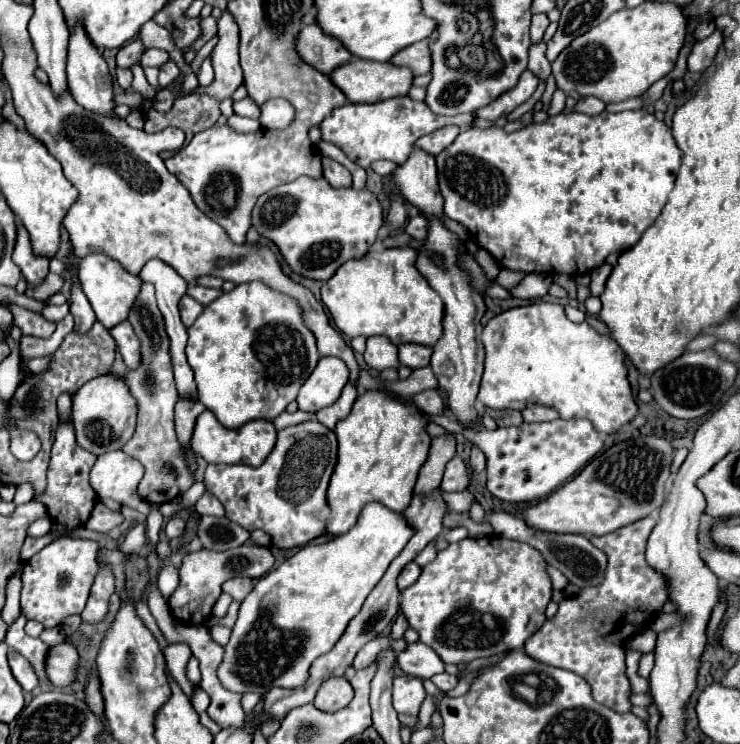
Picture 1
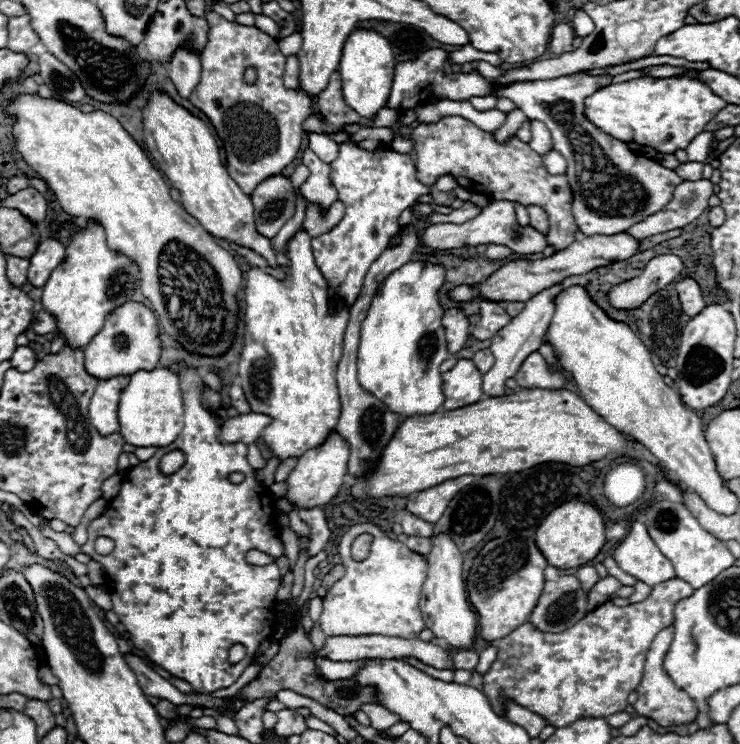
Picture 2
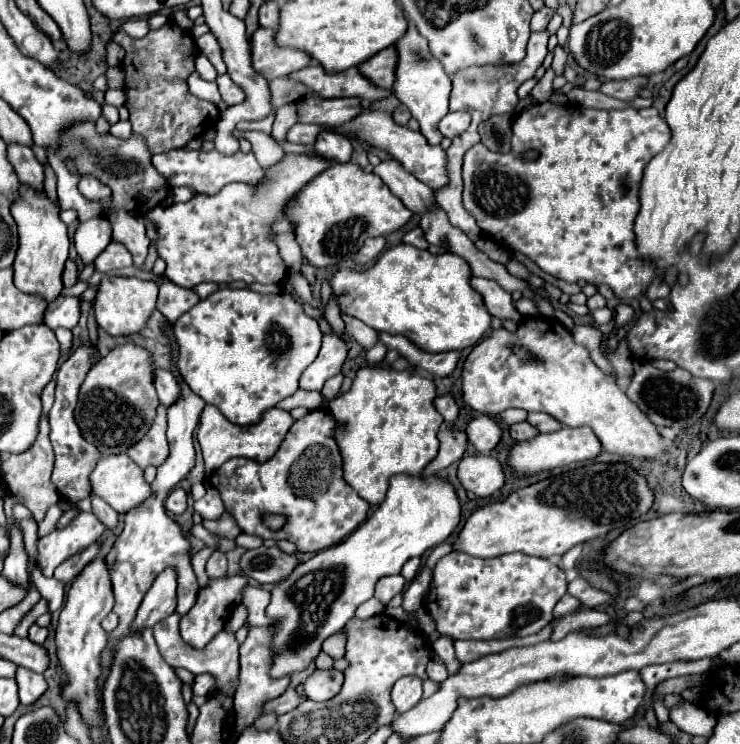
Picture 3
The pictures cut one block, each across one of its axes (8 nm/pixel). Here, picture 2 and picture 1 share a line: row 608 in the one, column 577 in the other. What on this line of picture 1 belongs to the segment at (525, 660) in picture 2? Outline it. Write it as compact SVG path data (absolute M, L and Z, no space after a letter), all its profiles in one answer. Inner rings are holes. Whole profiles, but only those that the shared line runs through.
M648 516L644 520L636 520L624 528L618 528L616 532L610 532L604 536L590 536L588 540L592 540L592 544L596 544L596 548L600 548L608 556L604 584L600 584L600 588L582 588L576 596L564 598L560 602L556 616L552 620L546 620L544 626L540 630L536 630L524 644L526 646L524 650L532 658L582 676L592 686L594 700L602 706L612 708L614 712L630 712L630 708L632 708L632 704L630 704L632 690L630 690L630 680L626 676L622 642L626 644L634 634L644 630L656 618L660 608L668 602L668 580L658 570L654 570L644 558L646 540L648 540L654 524L656 524L656 520L652 516ZM564 618L577 618L574 620L577 622L572 622L564 628Z

